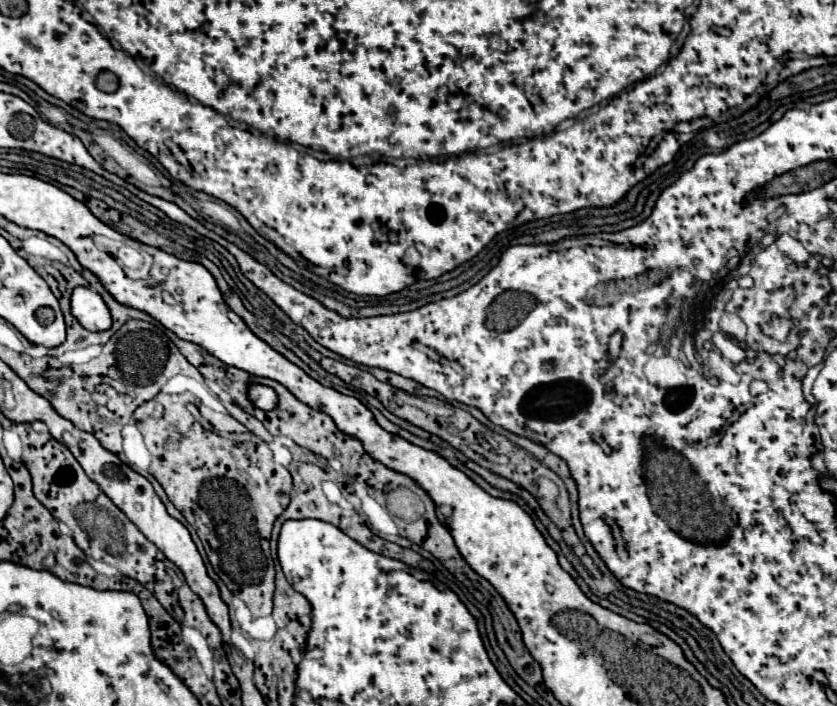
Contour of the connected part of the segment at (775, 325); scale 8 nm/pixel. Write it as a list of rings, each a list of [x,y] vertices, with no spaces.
[[[773,316],[771,322],[761,325],[763,332],[780,342],[785,342],[791,327],[795,326],[795,321],[786,318]]]

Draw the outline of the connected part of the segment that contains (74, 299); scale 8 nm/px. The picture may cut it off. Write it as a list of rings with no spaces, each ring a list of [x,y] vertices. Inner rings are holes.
[[[75,288],[71,296],[71,314],[85,330],[99,332],[111,328],[111,314],[103,298],[91,288]]]

